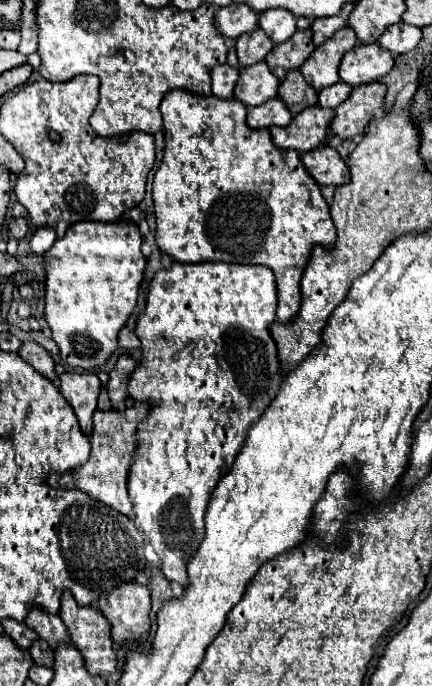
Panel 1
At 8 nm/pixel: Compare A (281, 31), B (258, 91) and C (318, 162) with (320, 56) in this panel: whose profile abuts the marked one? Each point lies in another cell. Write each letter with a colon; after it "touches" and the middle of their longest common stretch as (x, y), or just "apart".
A: apart
B: apart
C: apart

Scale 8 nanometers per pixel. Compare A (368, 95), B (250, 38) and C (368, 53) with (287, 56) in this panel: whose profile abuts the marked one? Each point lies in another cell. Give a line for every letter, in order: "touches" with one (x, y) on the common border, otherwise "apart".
A: apart
B: touches (269, 52)
C: apart

